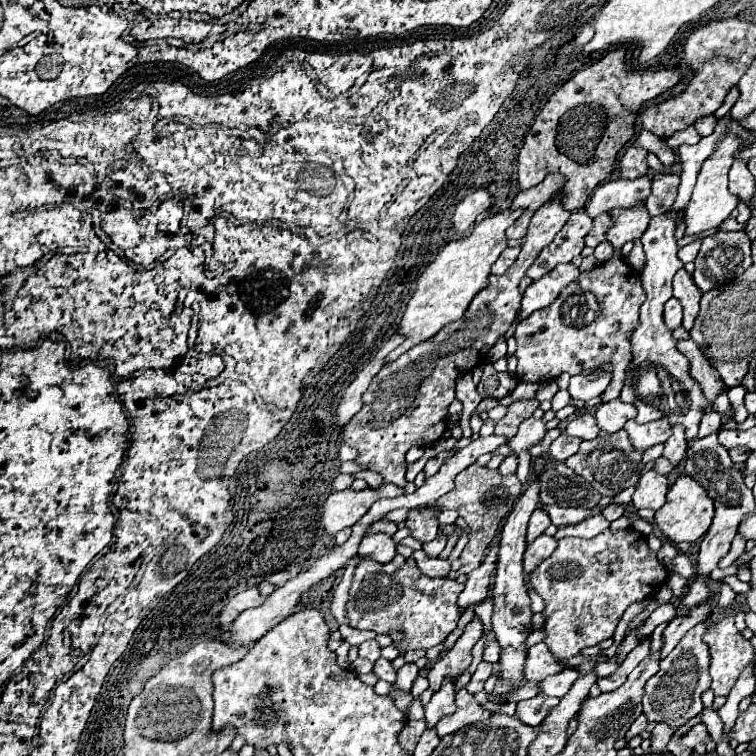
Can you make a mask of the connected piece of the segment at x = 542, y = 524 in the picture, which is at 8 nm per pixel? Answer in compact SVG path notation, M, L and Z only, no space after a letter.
M535 509L535 513L531 515L531 521L529 521L529 527L527 527L527 541L533 543L539 535L545 533L545 529L549 525L551 525L551 521L549 521L547 513L541 511L541 509Z

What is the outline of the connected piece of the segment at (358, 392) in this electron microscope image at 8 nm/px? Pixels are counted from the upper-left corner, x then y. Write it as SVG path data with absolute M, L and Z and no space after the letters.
M393 335L393 337L377 351L377 355L365 365L365 369L359 371L357 379L345 389L343 399L341 399L341 403L339 403L339 409L337 409L337 423L339 423L339 427L345 427L345 425L351 421L351 417L363 407L363 399L361 399L361 397L363 397L363 393L367 391L371 379L373 379L373 377L379 373L379 369L385 365L385 357L387 357L395 347L399 347L403 341L405 341L403 335Z

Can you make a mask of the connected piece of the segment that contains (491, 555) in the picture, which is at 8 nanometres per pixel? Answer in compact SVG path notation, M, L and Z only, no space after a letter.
M495 543L491 547L491 551L487 553L487 557L481 561L481 565L467 573L467 581L465 581L465 589L459 595L459 607L471 607L475 603L481 603L489 597L489 585L491 585L491 577L495 573L497 567L497 551L499 551L499 543Z

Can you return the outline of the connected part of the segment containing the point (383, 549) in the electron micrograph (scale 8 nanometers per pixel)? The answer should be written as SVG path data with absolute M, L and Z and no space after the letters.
M373 533L373 535L367 535L361 541L359 553L367 555L367 557L379 561L379 563L389 563L397 555L397 543L393 541L391 535Z

